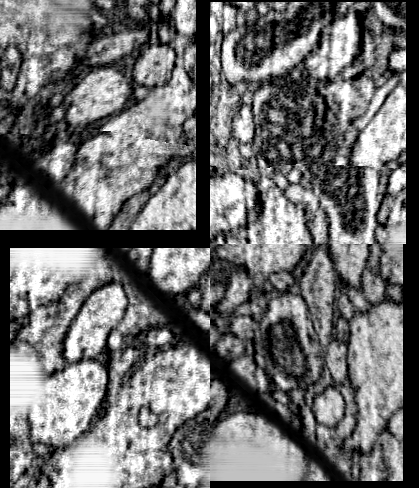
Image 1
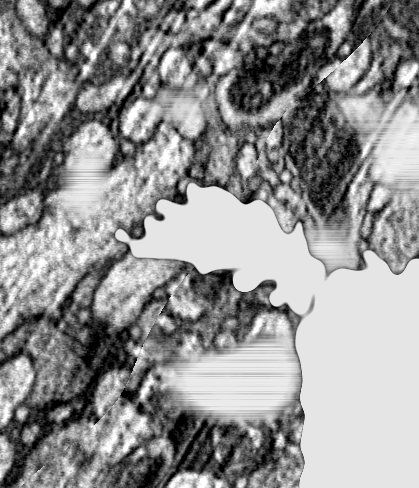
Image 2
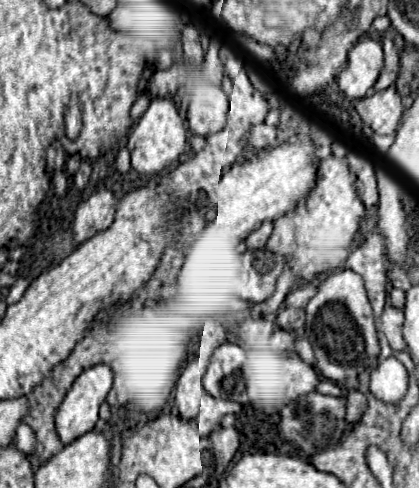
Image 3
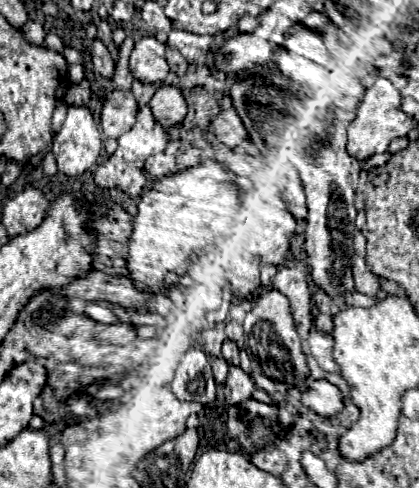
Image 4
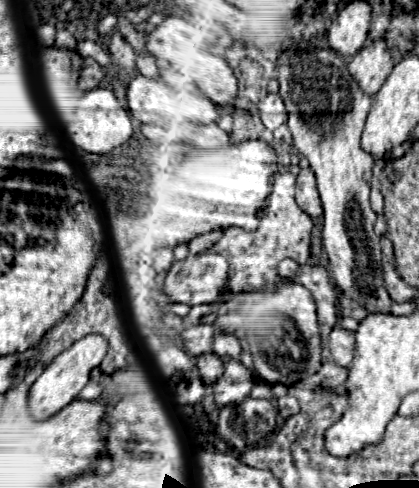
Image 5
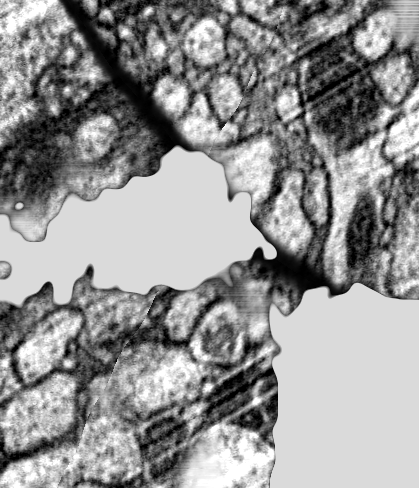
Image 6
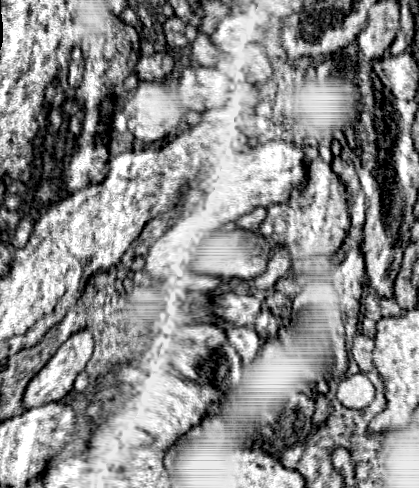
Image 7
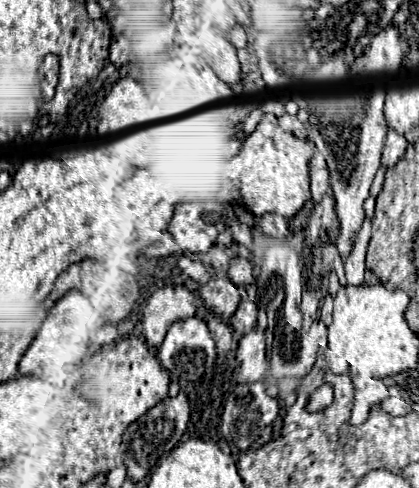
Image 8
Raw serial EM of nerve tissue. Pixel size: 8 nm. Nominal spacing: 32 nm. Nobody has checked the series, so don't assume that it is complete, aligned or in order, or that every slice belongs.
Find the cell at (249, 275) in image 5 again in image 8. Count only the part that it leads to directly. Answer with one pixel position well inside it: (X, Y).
(271, 174)

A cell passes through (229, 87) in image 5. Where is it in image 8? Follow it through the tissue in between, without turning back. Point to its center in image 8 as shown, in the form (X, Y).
(222, 59)

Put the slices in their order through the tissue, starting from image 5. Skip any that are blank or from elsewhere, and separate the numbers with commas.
5, 6, 4, 3, 7, 1, 2, 8

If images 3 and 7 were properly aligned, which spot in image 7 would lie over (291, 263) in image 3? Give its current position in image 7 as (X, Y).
(283, 253)

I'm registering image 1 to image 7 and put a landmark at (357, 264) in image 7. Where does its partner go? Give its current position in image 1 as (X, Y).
(323, 268)

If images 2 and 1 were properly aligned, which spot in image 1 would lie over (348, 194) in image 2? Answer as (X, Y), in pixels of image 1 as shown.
(365, 180)

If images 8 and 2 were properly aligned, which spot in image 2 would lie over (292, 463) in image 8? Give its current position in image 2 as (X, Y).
(284, 487)

